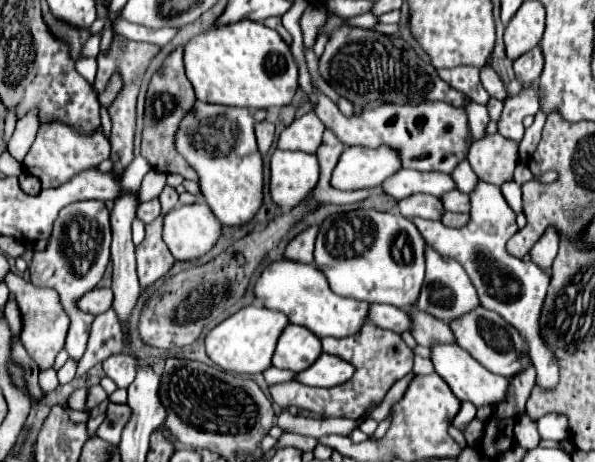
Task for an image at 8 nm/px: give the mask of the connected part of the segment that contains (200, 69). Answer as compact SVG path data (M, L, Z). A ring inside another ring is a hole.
M247 19L195 35L183 47L183 65L195 97L219 105L247 109L283 107L293 101L299 87L297 65L283 39L263 23Z

